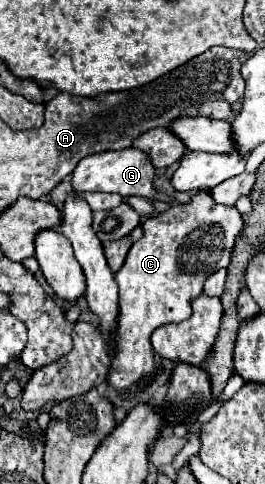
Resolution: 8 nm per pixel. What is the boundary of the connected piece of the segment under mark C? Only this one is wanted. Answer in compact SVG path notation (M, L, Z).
M201 190L201 192L197 192L187 204L173 204L169 210L165 210L165 212L161 212L161 214L153 214L153 216L149 216L147 220L141 222L143 236L141 236L137 242L133 242L133 246L131 246L131 250L129 250L129 254L127 254L127 260L125 260L125 264L123 264L123 268L115 274L115 280L117 280L117 284L119 284L119 312L121 312L121 314L119 314L119 324L117 324L117 330L115 330L115 340L117 340L117 342L115 342L115 344L117 344L117 346L115 346L115 354L117 354L117 356L113 356L113 360L111 360L111 372L109 372L109 384L111 384L113 388L127 388L127 386L135 384L141 376L153 372L153 348L151 348L151 342L149 342L153 330L155 330L157 326L163 326L163 324L169 324L169 322L183 322L185 318L191 316L191 300L197 298L197 296L203 292L203 282L205 282L205 278L207 278L211 272L217 272L219 268L227 268L227 266L229 266L229 262L231 262L231 250L233 250L233 246L235 246L235 238L237 238L237 234L241 232L241 228L243 228L243 218L241 218L241 214L237 212L237 208L235 208L235 206L221 206L221 204L213 202L209 190Z

